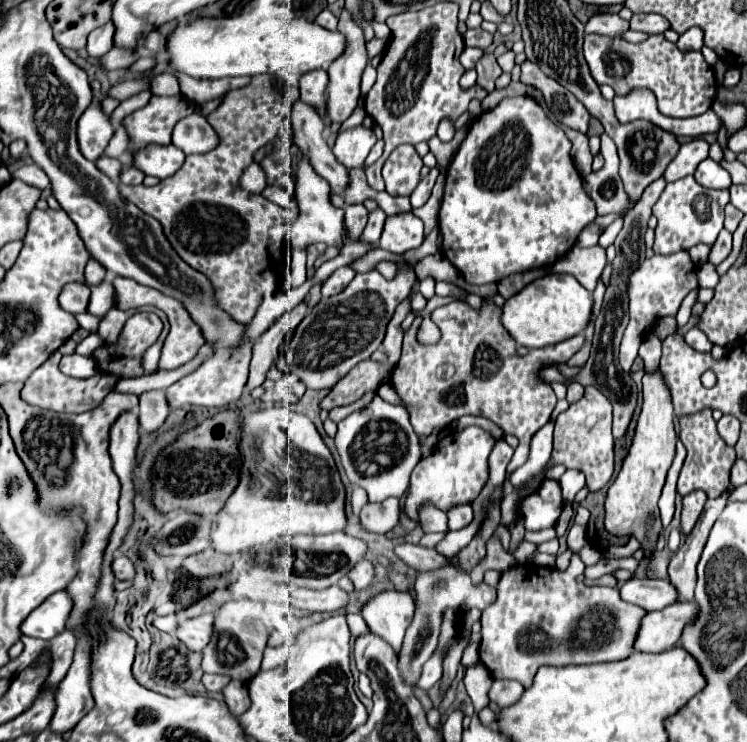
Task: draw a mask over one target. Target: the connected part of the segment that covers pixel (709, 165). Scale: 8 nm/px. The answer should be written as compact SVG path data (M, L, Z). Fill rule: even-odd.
M706 158L700 162L700 166L694 172L694 178L704 188L730 188L730 174L712 158Z

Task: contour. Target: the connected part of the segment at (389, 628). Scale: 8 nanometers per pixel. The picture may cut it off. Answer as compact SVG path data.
M384 590L370 598L360 614L374 634L388 640L388 644L400 652L404 632L414 616L414 600L410 592Z

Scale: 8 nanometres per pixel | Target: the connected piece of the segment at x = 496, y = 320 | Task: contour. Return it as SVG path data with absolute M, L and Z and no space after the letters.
M450 302L432 312L432 322L440 328L440 340L436 344L418 342L416 332L422 318L416 318L404 334L402 358L390 374L390 386L406 406L414 432L428 436L434 428L446 426L464 414L486 416L496 422L504 434L514 434L520 440L508 464L508 474L512 474L526 462L534 432L550 420L556 406L552 386L538 378L540 368L548 360L568 360L582 348L584 336L578 334L574 340L518 356L516 342L500 324L500 308L490 302L484 302L480 310L472 310L466 302Z

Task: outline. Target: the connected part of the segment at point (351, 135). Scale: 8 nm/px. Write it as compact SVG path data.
M364 126L342 130L336 138L336 144L334 144L334 156L348 170L362 168L368 152L374 144L376 144L374 132Z

